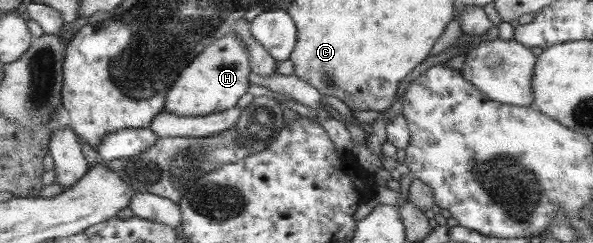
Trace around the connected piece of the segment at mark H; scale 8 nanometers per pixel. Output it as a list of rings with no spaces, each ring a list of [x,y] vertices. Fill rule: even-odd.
[[[234,31],[203,51],[179,77],[165,103],[165,110],[172,114],[196,117],[207,116],[236,107],[240,97],[250,87],[251,58],[243,39]]]

